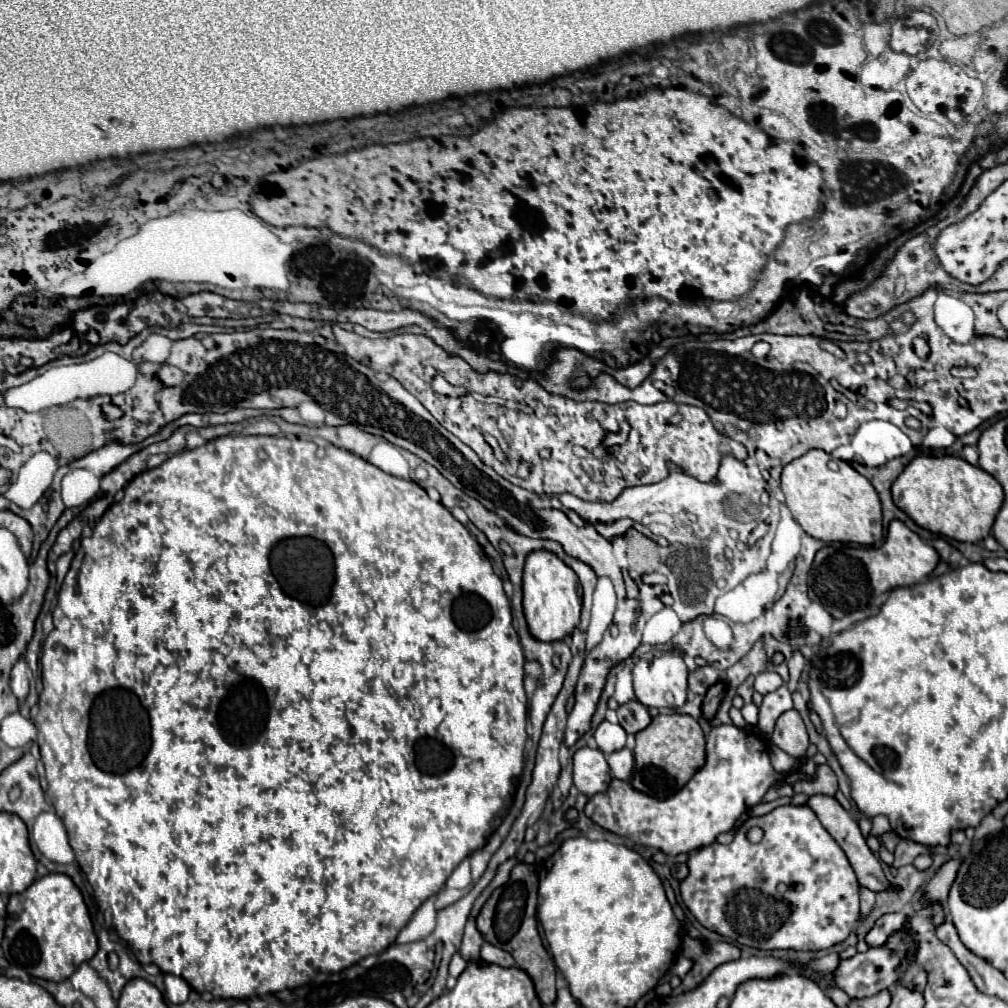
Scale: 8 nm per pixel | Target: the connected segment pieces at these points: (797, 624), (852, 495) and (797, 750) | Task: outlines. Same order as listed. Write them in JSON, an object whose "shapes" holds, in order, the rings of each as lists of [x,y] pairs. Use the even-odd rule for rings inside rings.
{"shapes":[[[[795,618],[795,620],[789,620],[787,622],[787,632],[785,632],[785,636],[787,638],[797,638],[797,636],[807,636],[807,626],[799,620],[799,618]]],[[[809,450],[805,456],[783,468],[781,490],[793,518],[809,536],[823,542],[855,542],[861,546],[879,544],[883,540],[883,518],[875,488],[851,464],[839,462],[837,470],[831,470],[829,462],[831,454]]],[[[795,710],[785,712],[777,720],[775,732],[771,734],[771,740],[777,748],[781,748],[783,752],[787,752],[789,756],[795,756],[795,758],[805,756],[807,746],[809,746],[805,724],[803,724],[801,716]]]]}

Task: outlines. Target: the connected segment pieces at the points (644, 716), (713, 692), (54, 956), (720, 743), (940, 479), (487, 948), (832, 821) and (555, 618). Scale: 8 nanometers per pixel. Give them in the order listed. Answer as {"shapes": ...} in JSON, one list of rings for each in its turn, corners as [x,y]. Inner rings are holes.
{"shapes":[[[[631,700],[623,706],[617,708],[617,716],[619,716],[619,724],[627,734],[637,734],[643,728],[647,728],[651,724],[651,716],[647,712],[647,708],[643,708],[643,704],[639,704],[637,700]]],[[[723,680],[717,682],[717,684],[713,684],[713,686],[707,690],[705,700],[703,700],[703,716],[705,716],[707,720],[711,720],[711,718],[715,716],[719,704],[721,704],[721,700],[723,700],[723,692],[725,692]]],[[[47,874],[25,892],[13,894],[7,904],[7,928],[1,950],[9,964],[19,966],[33,978],[51,982],[67,980],[83,962],[97,952],[97,936],[79,888],[65,874]]],[[[713,726],[711,732],[707,734],[707,762],[705,762],[705,766],[677,794],[673,794],[665,800],[659,800],[659,798],[653,798],[649,794],[635,790],[629,782],[613,778],[607,792],[601,792],[601,794],[595,794],[593,798],[589,798],[589,802],[585,806],[585,816],[617,836],[625,836],[625,838],[633,840],[635,844],[661,850],[667,856],[689,854],[693,850],[713,844],[721,832],[731,830],[735,820],[745,810],[763,802],[763,796],[769,792],[769,788],[777,786],[781,782],[787,782],[793,786],[797,780],[813,780],[803,770],[797,770],[797,774],[795,772],[777,772],[771,766],[767,752],[769,752],[769,748],[765,746],[765,742],[749,730],[743,730],[737,726]]],[[[917,456],[893,482],[893,502],[917,526],[955,538],[959,542],[979,544],[991,534],[995,516],[1003,504],[1001,484],[979,466],[971,466],[959,456]]],[[[487,942],[481,948],[481,958],[485,962],[489,962],[489,964],[497,964],[497,966],[503,966],[503,968],[515,966],[515,960],[513,960],[513,956],[509,952],[505,952],[505,950],[497,948],[497,946],[491,946]]],[[[815,794],[815,796],[809,796],[807,798],[807,806],[815,812],[815,816],[819,818],[819,822],[827,828],[827,832],[835,838],[835,842],[845,850],[855,874],[857,874],[857,880],[861,886],[869,888],[869,890],[885,890],[889,886],[889,882],[885,880],[883,876],[883,870],[881,870],[881,864],[879,860],[875,858],[875,854],[869,850],[869,846],[865,844],[865,838],[861,836],[861,830],[859,830],[859,824],[845,812],[845,808],[833,798],[833,796],[825,796],[825,794]]],[[[531,552],[523,574],[523,610],[529,632],[541,642],[555,642],[571,636],[579,626],[583,590],[575,572],[565,566],[553,552]]]]}

